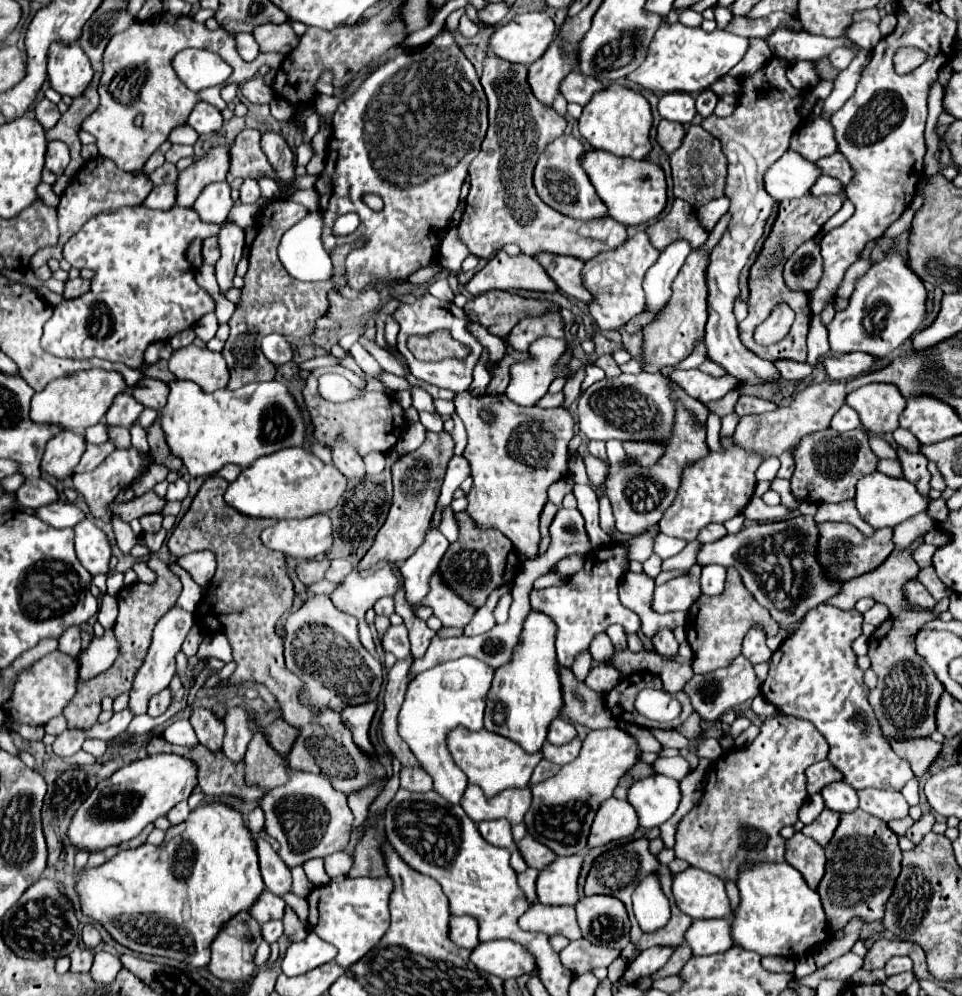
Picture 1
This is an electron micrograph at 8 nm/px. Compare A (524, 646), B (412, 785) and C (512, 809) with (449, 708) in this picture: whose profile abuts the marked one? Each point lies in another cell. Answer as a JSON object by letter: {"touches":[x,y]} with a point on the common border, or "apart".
{"A":{"touches":[486,698]},"B":{"touches":[429,776]},"C":{"touches":[462,794]}}

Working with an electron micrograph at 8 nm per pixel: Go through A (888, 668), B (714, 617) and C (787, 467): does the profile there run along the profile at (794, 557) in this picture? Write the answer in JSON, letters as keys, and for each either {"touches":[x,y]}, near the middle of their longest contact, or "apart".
{"A":{"touches":[834,594]},"B":{"touches":[757,601]},"C":"apart"}

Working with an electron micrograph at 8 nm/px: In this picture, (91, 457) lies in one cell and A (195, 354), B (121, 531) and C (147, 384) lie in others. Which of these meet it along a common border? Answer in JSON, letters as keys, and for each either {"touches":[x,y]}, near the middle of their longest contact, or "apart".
{"A":"apart","B":"apart","C":"apart"}

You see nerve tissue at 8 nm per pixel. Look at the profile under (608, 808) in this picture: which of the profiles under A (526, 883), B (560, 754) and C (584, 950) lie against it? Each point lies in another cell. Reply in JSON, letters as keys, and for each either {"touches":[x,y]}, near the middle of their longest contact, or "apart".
{"A":"apart","B":"apart","C":"apart"}

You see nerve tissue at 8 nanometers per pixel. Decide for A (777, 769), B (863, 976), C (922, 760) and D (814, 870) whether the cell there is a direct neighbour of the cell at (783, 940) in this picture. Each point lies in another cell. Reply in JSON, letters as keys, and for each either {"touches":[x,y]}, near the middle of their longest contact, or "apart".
{"A":{"touches":[754,862]},"B":"apart","C":"apart","D":{"touches":[800,875]}}

